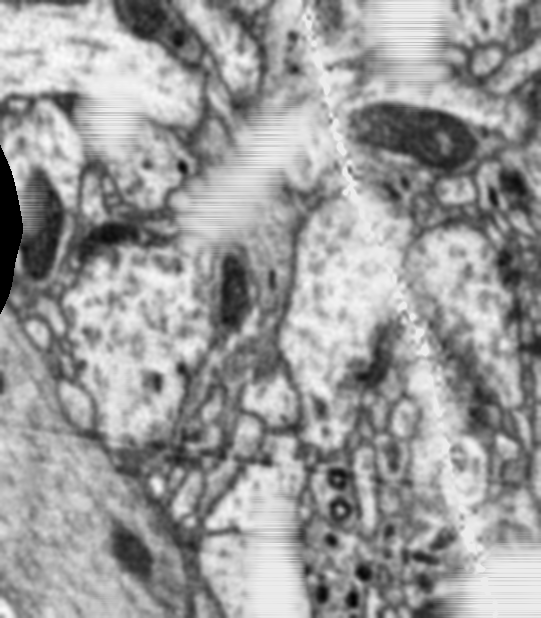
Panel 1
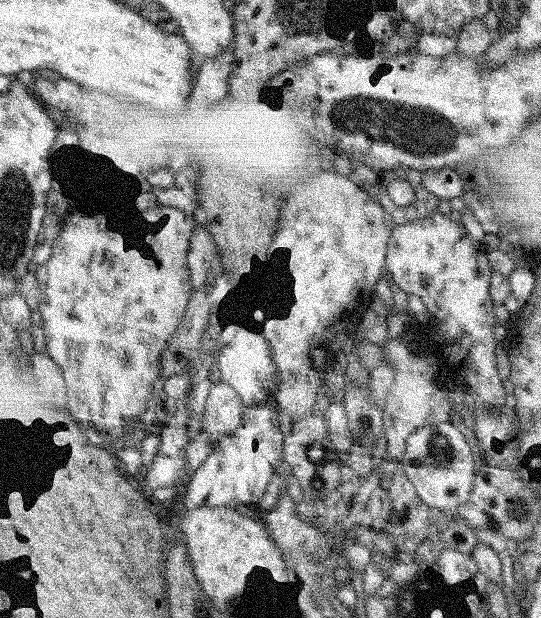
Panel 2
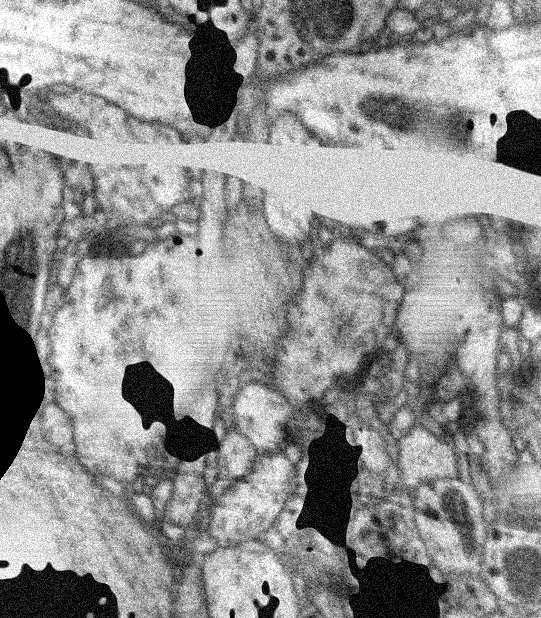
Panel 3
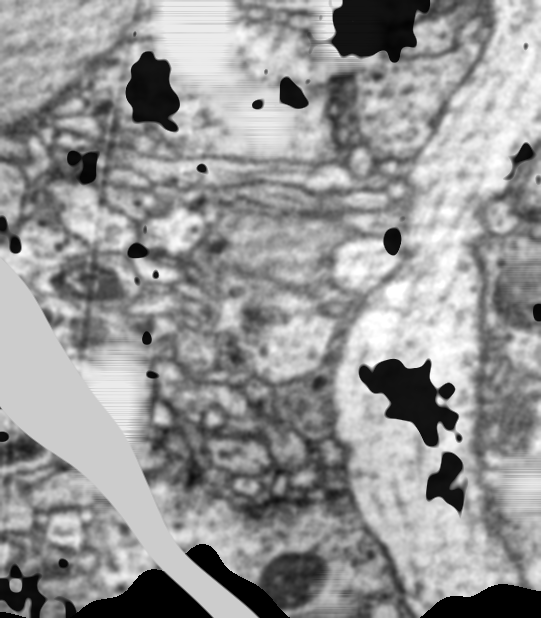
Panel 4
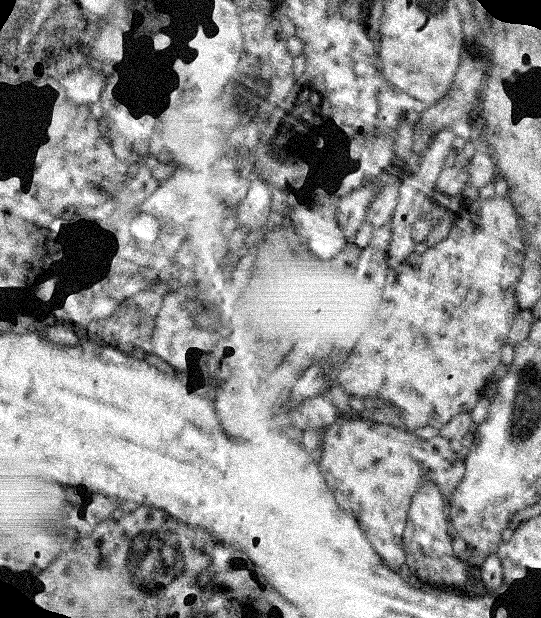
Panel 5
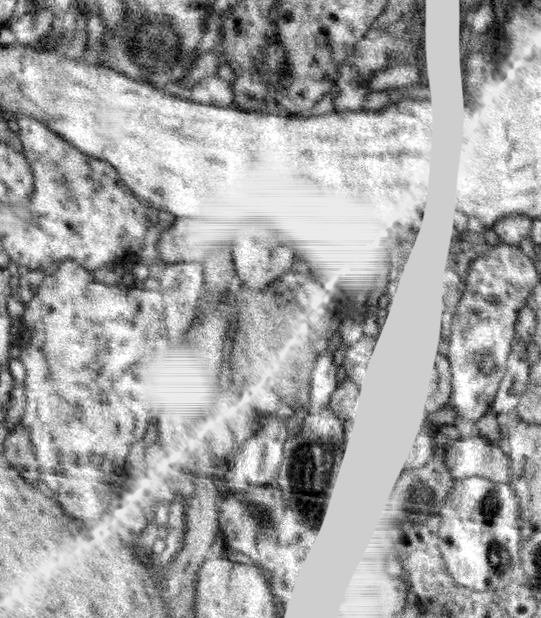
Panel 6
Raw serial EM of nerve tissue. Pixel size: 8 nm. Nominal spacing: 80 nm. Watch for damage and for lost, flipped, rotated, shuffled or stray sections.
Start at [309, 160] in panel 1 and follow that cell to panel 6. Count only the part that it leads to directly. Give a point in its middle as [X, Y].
[261, 253]

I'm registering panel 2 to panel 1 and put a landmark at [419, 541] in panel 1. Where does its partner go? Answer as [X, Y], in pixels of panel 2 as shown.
[391, 515]

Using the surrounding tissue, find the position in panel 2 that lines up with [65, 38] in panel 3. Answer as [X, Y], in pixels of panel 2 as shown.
[49, 20]

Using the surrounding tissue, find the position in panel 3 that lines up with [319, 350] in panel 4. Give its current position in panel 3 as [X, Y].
[366, 260]

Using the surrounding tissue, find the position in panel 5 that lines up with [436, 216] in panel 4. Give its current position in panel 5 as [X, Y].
[260, 493]

